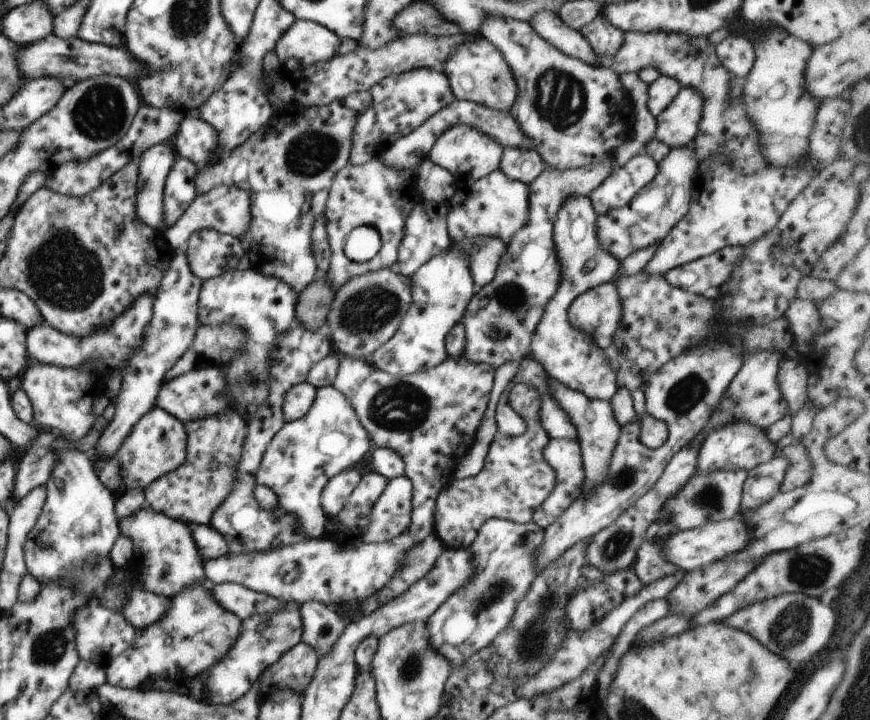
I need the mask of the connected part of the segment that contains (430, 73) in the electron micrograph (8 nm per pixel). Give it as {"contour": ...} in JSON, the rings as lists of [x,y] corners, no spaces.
{"contour":[[[430,68],[410,70],[398,76],[384,78],[369,89],[371,106],[359,116],[352,134],[350,163],[354,165],[379,158],[400,138],[417,130],[438,110],[452,104],[455,97],[450,90],[448,76]]]}

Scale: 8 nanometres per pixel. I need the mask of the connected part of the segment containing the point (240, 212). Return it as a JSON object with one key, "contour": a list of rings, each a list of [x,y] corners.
{"contour":[[[218,186],[212,188],[212,192],[200,194],[190,204],[186,213],[173,225],[163,232],[164,239],[169,243],[172,250],[180,248],[185,252],[187,241],[198,230],[210,228],[216,232],[224,232],[230,236],[242,236],[250,224],[250,198],[244,190],[238,190],[234,186]]]}

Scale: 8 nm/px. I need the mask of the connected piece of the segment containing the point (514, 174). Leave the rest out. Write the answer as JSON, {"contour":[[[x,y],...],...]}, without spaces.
{"contour":[[[504,147],[499,169],[512,180],[531,185],[532,182],[545,170],[546,163],[540,154],[534,150],[524,148]]]}

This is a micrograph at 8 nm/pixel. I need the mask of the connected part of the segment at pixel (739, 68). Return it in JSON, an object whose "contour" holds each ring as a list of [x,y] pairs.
{"contour":[[[732,34],[715,46],[719,62],[732,76],[742,80],[750,73],[755,62],[753,42],[742,34]]]}

